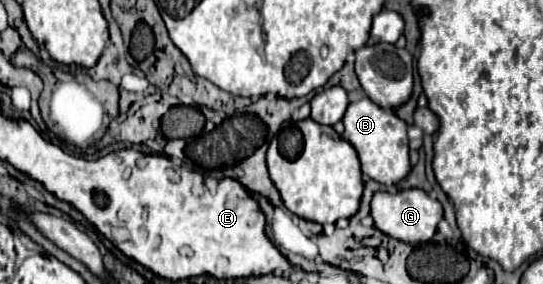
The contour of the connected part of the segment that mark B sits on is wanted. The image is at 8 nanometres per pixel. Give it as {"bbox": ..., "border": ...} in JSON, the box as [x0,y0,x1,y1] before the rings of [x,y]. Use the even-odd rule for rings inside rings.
{"bbox":[343,97,409,185],"border":[[[363,97],[359,101],[351,101],[345,115],[345,133],[343,137],[355,147],[359,159],[361,159],[361,171],[367,173],[371,179],[393,185],[401,181],[409,171],[409,141],[407,141],[407,123],[399,119],[393,111],[379,107],[369,97]]]}

